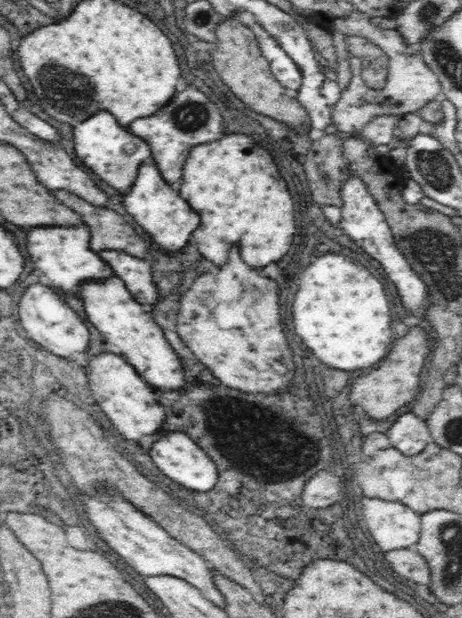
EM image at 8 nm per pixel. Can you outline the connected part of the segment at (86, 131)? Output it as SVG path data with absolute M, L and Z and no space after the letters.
M99 111L87 121L78 123L73 131L74 149L78 159L117 191L127 192L137 177L139 165L151 157L149 145L125 127L119 127L115 117L107 111Z

